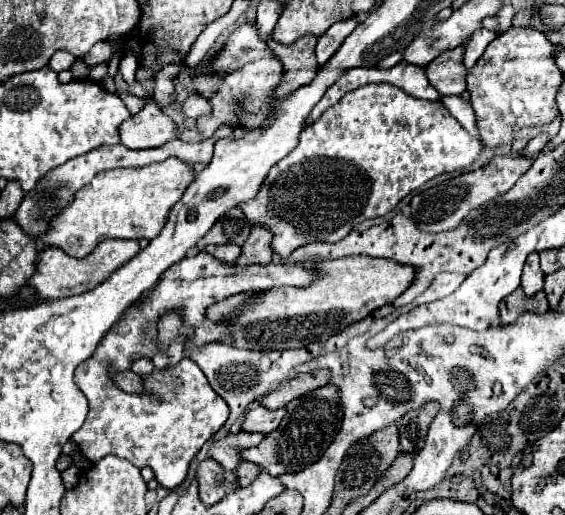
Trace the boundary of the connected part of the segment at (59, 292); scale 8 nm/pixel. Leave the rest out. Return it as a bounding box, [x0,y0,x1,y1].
[27,239,139,299]

